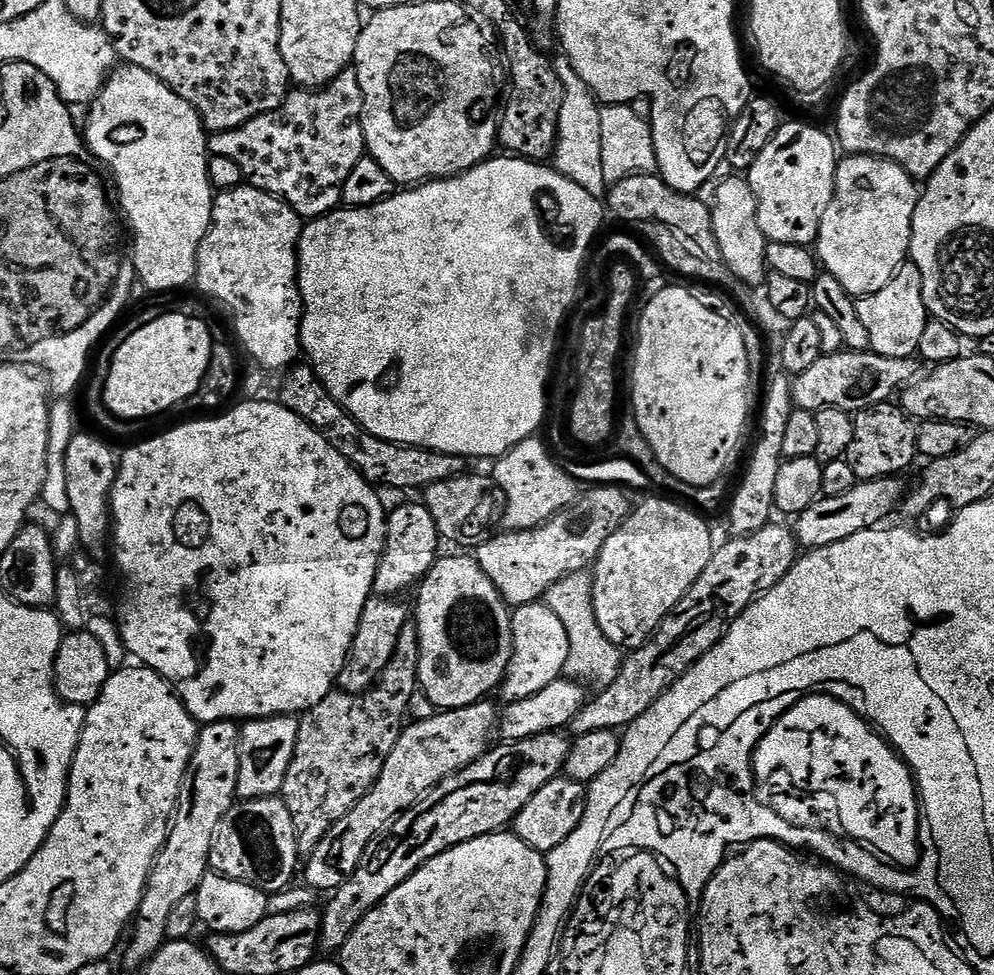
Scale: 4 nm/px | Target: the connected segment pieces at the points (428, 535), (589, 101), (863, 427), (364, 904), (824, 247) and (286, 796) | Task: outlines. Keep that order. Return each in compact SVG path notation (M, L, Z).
M409 502L398 506L398 510L387 513L388 533L384 543L384 553L380 555L378 570L374 574L373 593L378 596L399 597L399 592L408 592L417 587L436 565L441 555L442 541L434 517L423 502Z
M567 56L555 57L556 73L564 87L562 114L558 122L558 134L554 149L554 167L566 178L578 182L582 190L591 196L603 197L606 192L604 175L602 174L602 122L600 121L601 105L591 89L582 82L578 70L569 62Z
M892 402L879 404L855 413L854 442L850 442L846 458L850 462L850 467L854 469L857 481L900 476L915 460L918 460L917 425L903 407L896 405L895 408L894 405Z
M563 731L547 732L525 740L497 743L489 747L482 758L443 780L413 808L397 816L379 836L373 838L370 846L366 846L366 854L362 854L362 862L358 862L354 874L348 877L348 881L341 888L331 893L329 900L332 901L322 908L320 948L332 952L328 954L339 953L340 947L348 941L350 934L354 934L358 922L362 922L362 918L366 918L366 914L370 914L370 910L374 910L374 906L378 906L386 898L386 894L390 894L390 890L402 886L406 878L410 878L423 864L430 862L430 858L462 842L470 842L479 836L488 836L492 832L507 829L513 818L526 806L526 802L530 802L530 798L534 798L534 794L538 794L538 790L546 786L546 782L563 773L564 763L571 749L569 737Z
M848 154L837 163L836 189L830 206L826 206L826 214L822 214L820 235L814 241L814 251L823 271L838 278L838 282L849 296L859 298L882 290L882 286L886 286L895 278L901 264L909 259L908 247L917 199L917 181L893 160L884 160L880 156Z
M415 623L402 626L402 634L398 638L396 652L390 658L386 670L376 681L376 687L362 694L350 694L339 690L332 691L322 698L318 706L309 708L299 717L300 729L298 742L294 746L294 754L290 762L290 770L286 770L286 782L282 799L286 810L290 810L290 818L294 818L294 830L298 838L298 850L307 854L322 842L326 830L338 822L338 818L346 818L350 810L374 786L378 774L382 774L382 766L386 766L386 758L390 758L390 750L394 750L394 742L398 742L400 733L406 727L404 715L408 712L408 703L412 695L418 692L418 630Z

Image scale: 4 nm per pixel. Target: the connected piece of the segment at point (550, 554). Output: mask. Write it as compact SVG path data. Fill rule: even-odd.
M596 486L591 490L593 492L588 492L585 496L583 493L561 512L554 513L545 524L517 532L500 530L475 545L474 559L478 562L478 566L482 566L482 574L486 574L490 582L494 582L494 590L498 590L498 594L513 609L543 601L544 595L562 578L575 572L591 569L595 565L602 546L606 546L606 538L610 538L614 530L622 527L624 519L634 507L633 501L628 501L627 494L629 493L623 487Z

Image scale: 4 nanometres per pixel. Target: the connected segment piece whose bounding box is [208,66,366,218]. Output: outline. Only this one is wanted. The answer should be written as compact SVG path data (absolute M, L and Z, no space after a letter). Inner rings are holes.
M355 67L349 68L342 74L338 74L338 78L334 78L330 83L322 88L315 90L292 90L289 91L288 97L282 102L282 106L278 106L278 110L270 110L266 114L262 114L258 118L254 118L250 122L246 122L242 126L238 126L234 130L226 130L225 132L215 133L209 139L208 151L213 157L221 156L224 160L229 160L242 175L245 176L247 183L251 187L268 192L271 196L277 196L284 203L293 208L301 218L315 218L324 216L327 212L333 211L344 199L344 187L346 186L346 178L350 174L350 170L354 170L354 165L366 155L364 147L364 131L360 125L360 119L364 113L364 103L362 102L362 86L358 82L358 74Z

